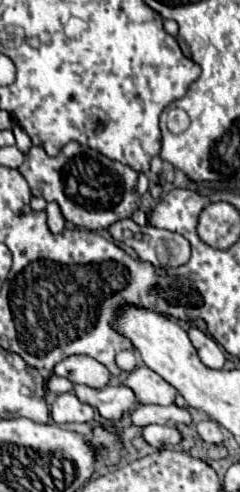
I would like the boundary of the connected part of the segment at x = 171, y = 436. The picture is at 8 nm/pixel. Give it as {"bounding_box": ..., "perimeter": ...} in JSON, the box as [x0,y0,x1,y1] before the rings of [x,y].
{"bounding_box":[142,424,180,448],"perimeter":[[[148,424],[148,426],[142,428],[142,438],[152,448],[162,448],[162,446],[168,446],[168,444],[178,444],[180,442],[180,432],[174,426]]]}

